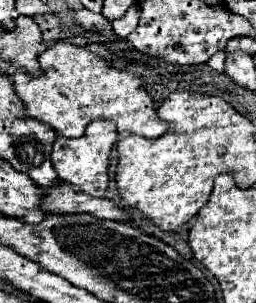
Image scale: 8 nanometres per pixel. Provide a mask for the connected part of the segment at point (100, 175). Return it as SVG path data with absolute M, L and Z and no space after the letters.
M95 120L87 126L81 138L65 138L59 136L53 144L51 160L57 170L57 176L73 186L79 186L81 192L91 196L105 196L109 188L109 154L119 138L117 126L109 120Z

